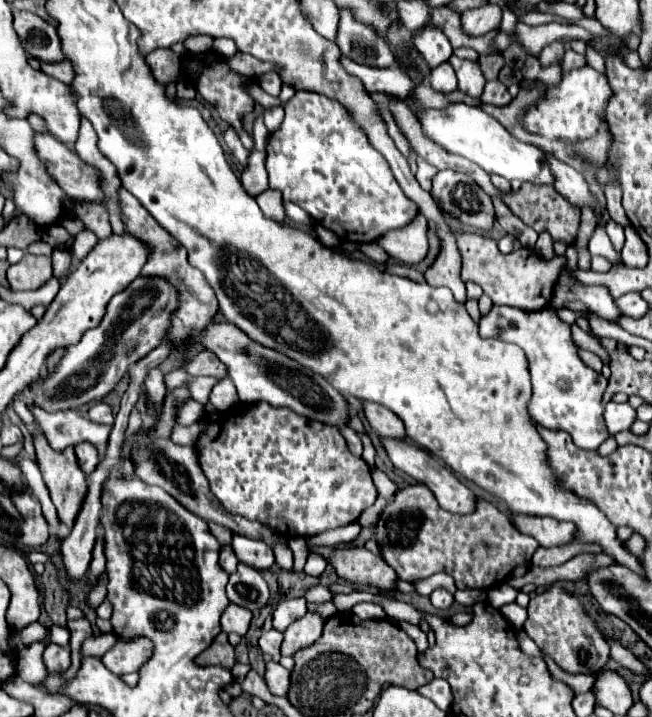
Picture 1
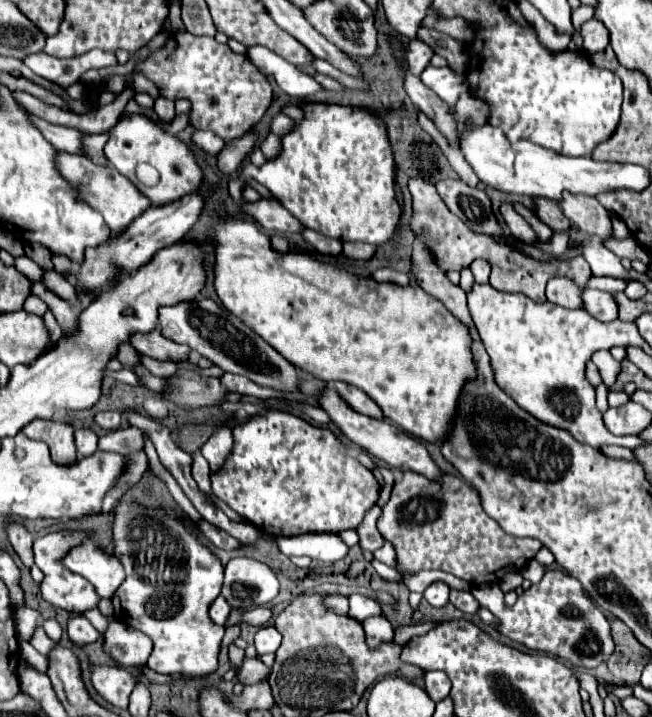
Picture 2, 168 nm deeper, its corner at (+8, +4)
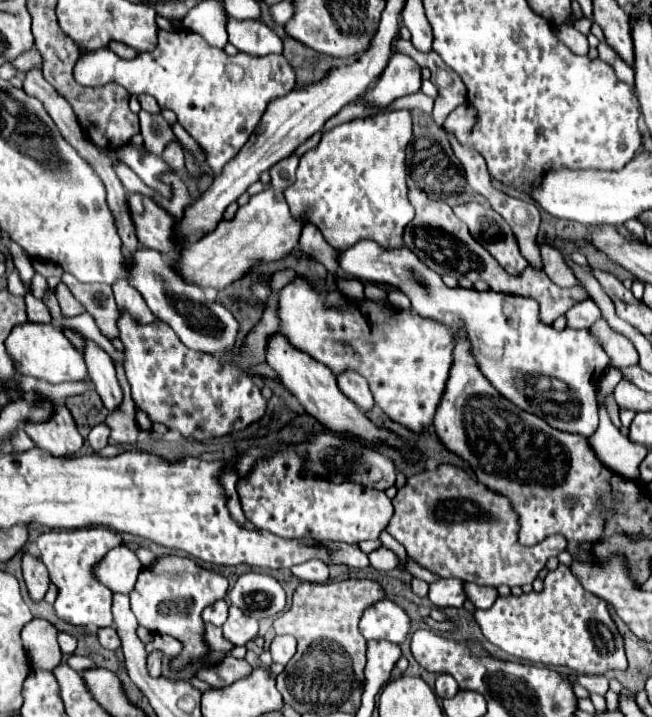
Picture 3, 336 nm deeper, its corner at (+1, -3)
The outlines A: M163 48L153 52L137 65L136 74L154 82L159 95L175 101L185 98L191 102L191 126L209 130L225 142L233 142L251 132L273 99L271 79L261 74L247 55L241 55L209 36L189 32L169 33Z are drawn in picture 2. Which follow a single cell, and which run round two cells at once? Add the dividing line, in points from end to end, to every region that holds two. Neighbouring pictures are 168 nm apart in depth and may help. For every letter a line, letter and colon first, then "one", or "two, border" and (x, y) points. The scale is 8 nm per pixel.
A: one

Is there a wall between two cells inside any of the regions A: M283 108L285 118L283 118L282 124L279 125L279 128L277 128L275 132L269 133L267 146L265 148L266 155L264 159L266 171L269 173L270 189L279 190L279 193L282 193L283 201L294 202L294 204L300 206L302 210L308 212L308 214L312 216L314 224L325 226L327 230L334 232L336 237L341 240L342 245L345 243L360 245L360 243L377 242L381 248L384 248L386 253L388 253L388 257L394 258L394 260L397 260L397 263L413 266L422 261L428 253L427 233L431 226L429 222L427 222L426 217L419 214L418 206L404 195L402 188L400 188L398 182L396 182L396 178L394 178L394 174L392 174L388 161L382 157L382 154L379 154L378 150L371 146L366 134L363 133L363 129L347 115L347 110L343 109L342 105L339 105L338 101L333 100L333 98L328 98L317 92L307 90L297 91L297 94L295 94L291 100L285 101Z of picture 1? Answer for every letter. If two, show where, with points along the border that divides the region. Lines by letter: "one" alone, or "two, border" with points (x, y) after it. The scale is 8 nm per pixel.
A: two, border (418, 214), (403, 226), (389, 229), (376, 241)

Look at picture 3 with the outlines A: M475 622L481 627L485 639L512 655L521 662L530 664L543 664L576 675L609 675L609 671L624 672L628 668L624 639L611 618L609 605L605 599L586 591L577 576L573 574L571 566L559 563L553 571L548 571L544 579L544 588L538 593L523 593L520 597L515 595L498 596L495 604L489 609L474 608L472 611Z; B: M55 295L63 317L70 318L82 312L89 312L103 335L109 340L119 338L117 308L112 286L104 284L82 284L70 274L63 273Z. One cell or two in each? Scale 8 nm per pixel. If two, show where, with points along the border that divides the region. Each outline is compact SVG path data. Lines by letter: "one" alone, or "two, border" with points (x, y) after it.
A: one
B: two, border (61, 282), (73, 296), (86, 311)

